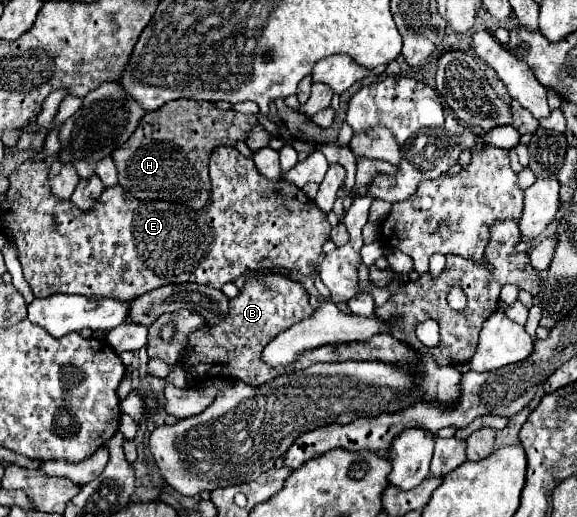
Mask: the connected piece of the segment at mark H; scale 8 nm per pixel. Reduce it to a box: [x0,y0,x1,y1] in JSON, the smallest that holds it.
[113,99,257,209]

